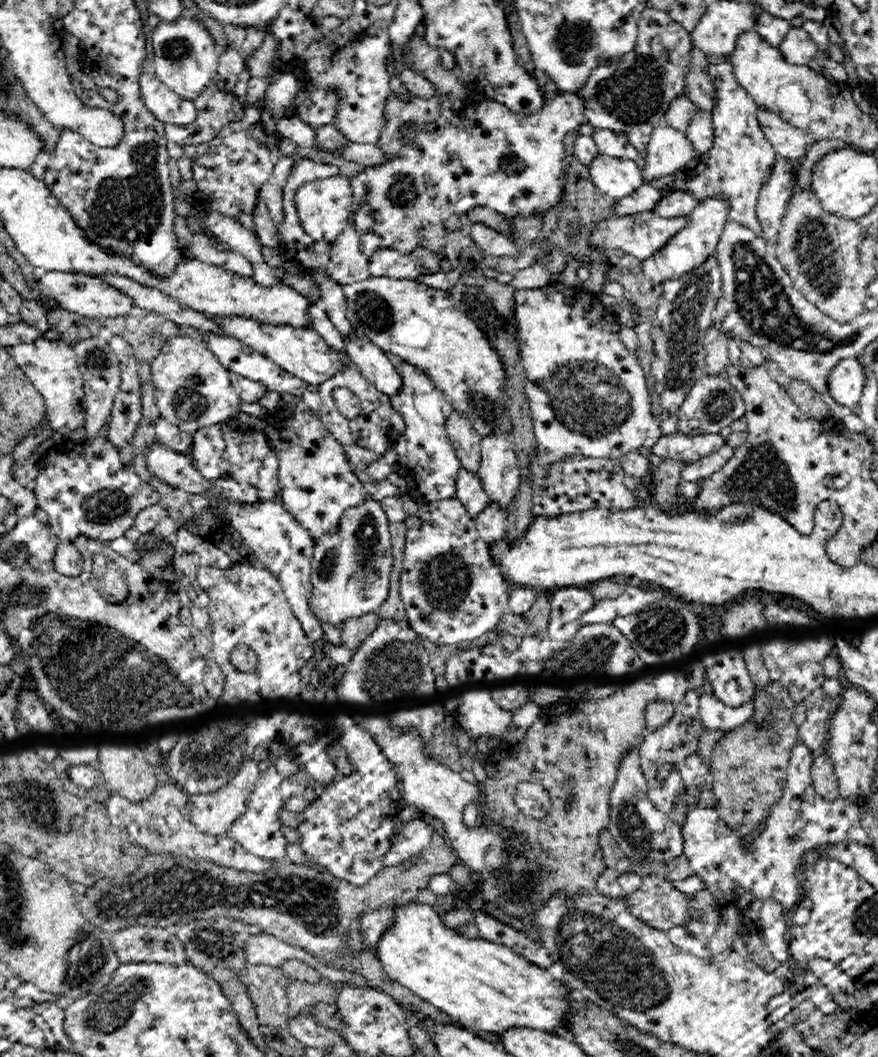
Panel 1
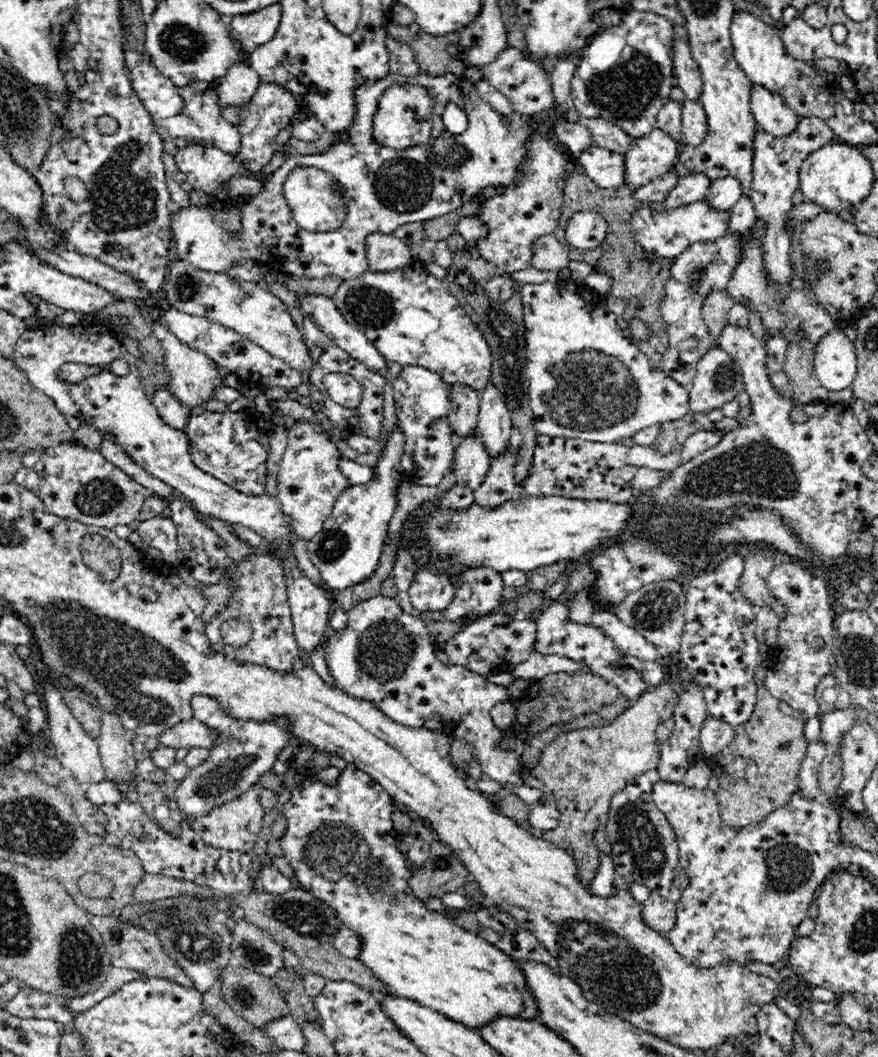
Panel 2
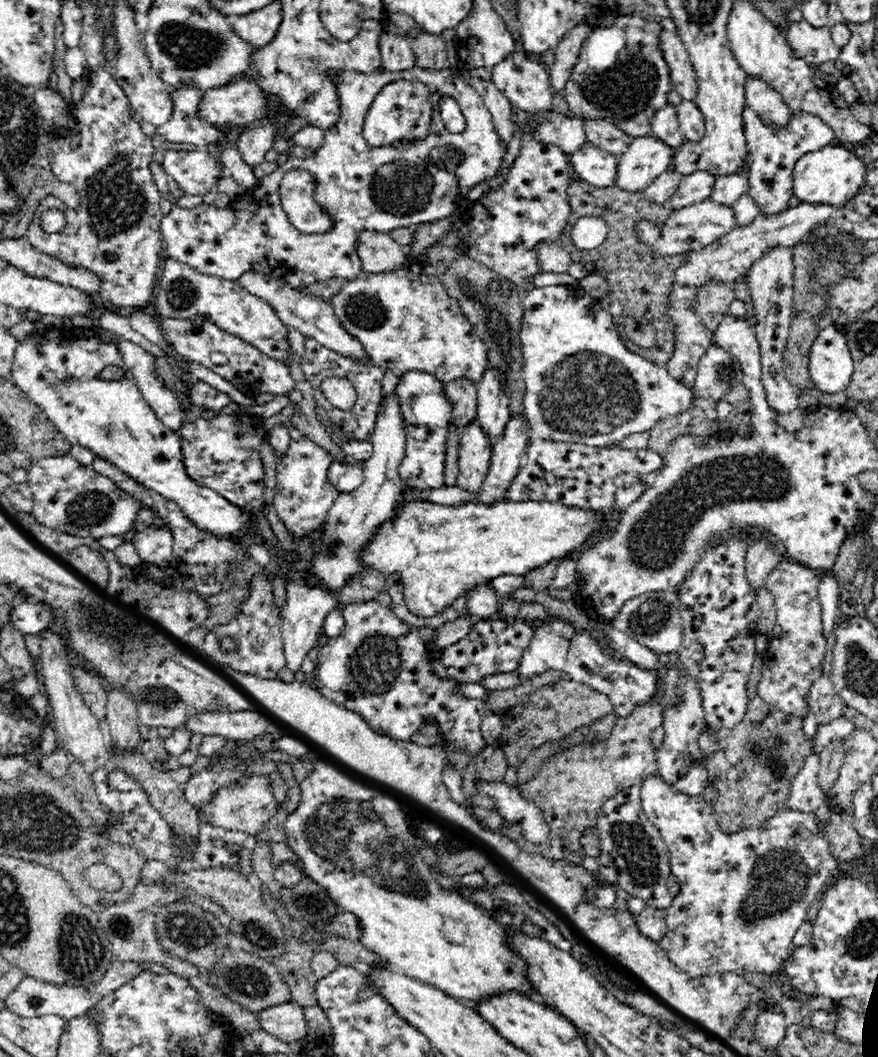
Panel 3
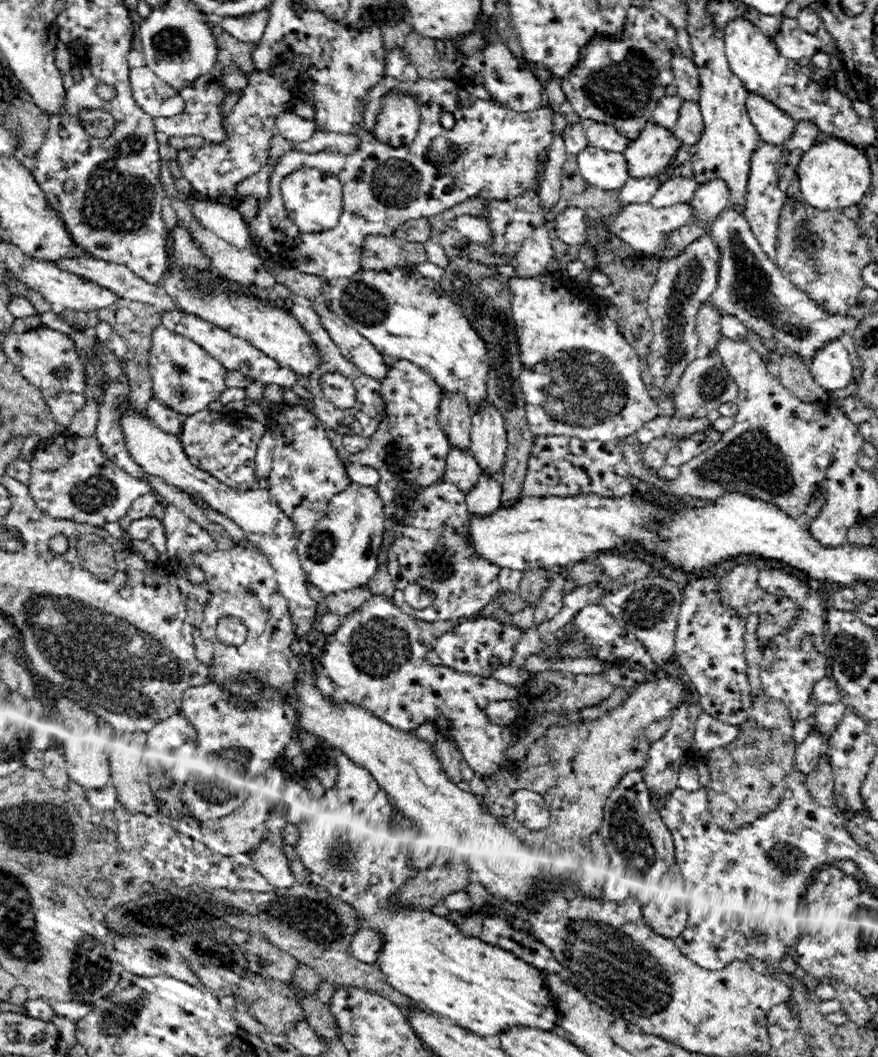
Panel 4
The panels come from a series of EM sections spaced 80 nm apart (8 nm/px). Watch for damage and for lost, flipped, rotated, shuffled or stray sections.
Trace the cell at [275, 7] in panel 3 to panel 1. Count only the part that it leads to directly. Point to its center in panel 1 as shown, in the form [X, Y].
[224, 103]

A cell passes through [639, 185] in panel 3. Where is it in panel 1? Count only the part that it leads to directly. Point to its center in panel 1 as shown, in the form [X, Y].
[669, 150]

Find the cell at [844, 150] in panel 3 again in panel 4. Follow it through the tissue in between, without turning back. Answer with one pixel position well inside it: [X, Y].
[834, 175]

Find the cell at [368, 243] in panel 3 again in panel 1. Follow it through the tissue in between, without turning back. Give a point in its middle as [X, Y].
[389, 263]

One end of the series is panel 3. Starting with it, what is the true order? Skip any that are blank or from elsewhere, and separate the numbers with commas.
3, 2, 4, 1

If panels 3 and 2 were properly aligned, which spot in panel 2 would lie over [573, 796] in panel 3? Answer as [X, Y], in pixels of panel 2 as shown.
[582, 784]

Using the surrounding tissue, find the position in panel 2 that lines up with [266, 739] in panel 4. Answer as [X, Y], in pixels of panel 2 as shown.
[273, 741]

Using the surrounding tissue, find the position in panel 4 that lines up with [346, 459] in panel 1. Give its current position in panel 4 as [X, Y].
[337, 448]

